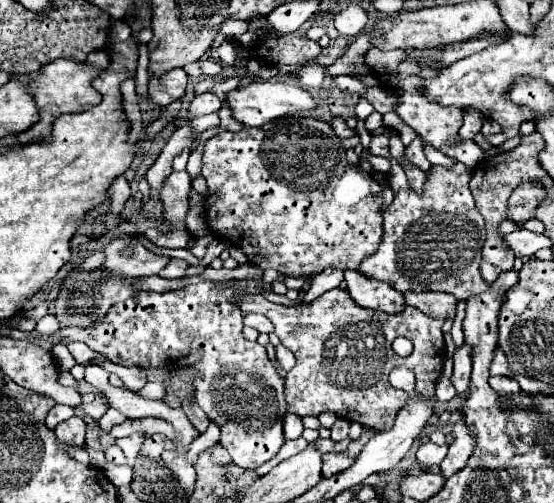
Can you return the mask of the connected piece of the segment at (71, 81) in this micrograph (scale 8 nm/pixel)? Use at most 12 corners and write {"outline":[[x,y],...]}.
{"outline":[[52,61],[30,83],[40,121],[18,143],[48,137],[64,113],[100,103],[90,81],[102,69]]}

